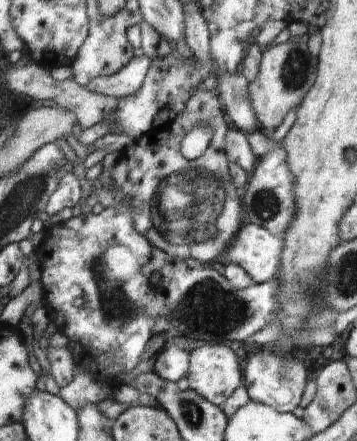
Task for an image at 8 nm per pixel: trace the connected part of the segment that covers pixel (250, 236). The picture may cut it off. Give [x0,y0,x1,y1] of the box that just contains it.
[222,222,284,284]

